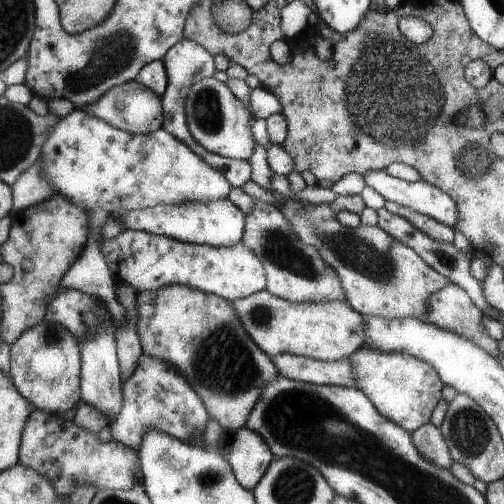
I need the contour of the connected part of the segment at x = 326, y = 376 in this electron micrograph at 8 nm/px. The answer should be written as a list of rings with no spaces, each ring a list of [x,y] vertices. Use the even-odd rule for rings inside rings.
[[[280,353],[271,357],[271,360],[279,370],[279,376],[292,380],[347,387],[354,387],[356,384],[351,356],[337,361],[321,361],[290,353]]]

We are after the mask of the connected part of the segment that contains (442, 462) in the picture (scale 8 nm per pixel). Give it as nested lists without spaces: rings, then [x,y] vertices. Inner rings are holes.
[[[431,422],[426,423],[418,431],[412,430],[411,436],[416,448],[428,461],[434,462],[441,469],[449,469],[452,466],[454,460],[438,427]]]

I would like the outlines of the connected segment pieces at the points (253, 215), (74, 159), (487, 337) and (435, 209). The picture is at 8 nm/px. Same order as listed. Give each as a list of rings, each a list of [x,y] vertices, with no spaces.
[[[254,199],[254,206],[246,213],[245,234],[242,240],[262,261],[267,274],[266,289],[274,296],[293,303],[322,303],[347,300],[338,273],[313,246],[302,244],[292,232],[291,222],[272,203]]]
[[[78,108],[57,124],[45,144],[43,175],[51,182],[56,193],[67,196],[72,202],[89,210],[101,207],[111,214],[117,209],[141,209],[158,203],[209,203],[226,198],[232,187],[219,170],[163,128],[145,135],[135,135],[90,114],[86,109]]]
[[[456,283],[448,284],[430,298],[430,311],[422,319],[460,336],[471,338],[492,352],[492,337],[483,324],[483,313],[467,290]]]
[[[385,170],[365,174],[368,186],[377,190],[387,202],[404,205],[417,213],[432,217],[453,228],[457,223],[459,210],[455,200],[439,188],[422,179],[409,183],[391,177]]]

